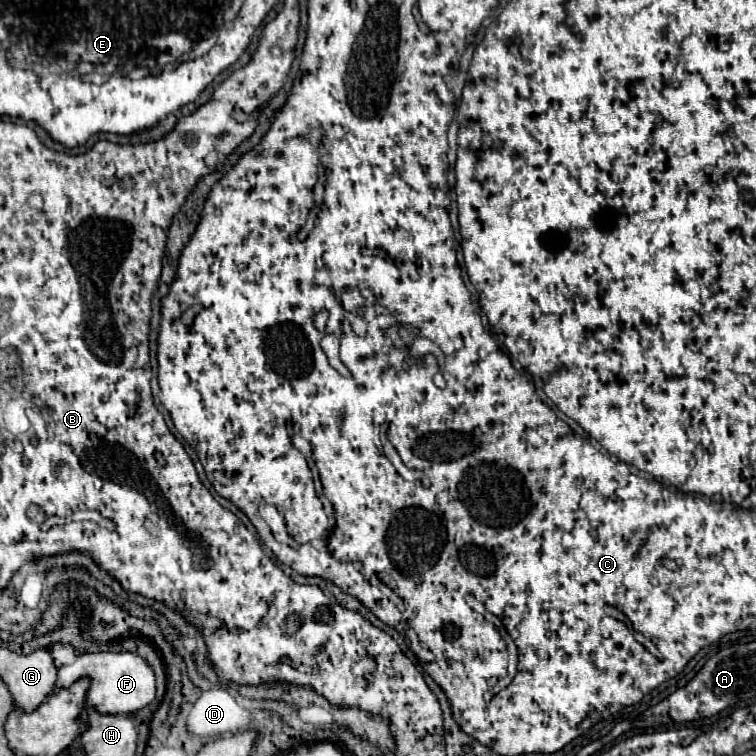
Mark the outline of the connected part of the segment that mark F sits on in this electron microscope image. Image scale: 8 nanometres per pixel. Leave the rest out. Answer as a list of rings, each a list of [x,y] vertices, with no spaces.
[[[130,651],[78,655],[74,663],[58,669],[56,687],[68,687],[82,677],[90,679],[90,687],[86,693],[86,705],[100,709],[100,713],[126,713],[126,715],[130,715],[136,709],[150,705],[156,697],[156,679],[154,679],[152,667],[142,657],[138,657],[136,653],[130,653]]]

